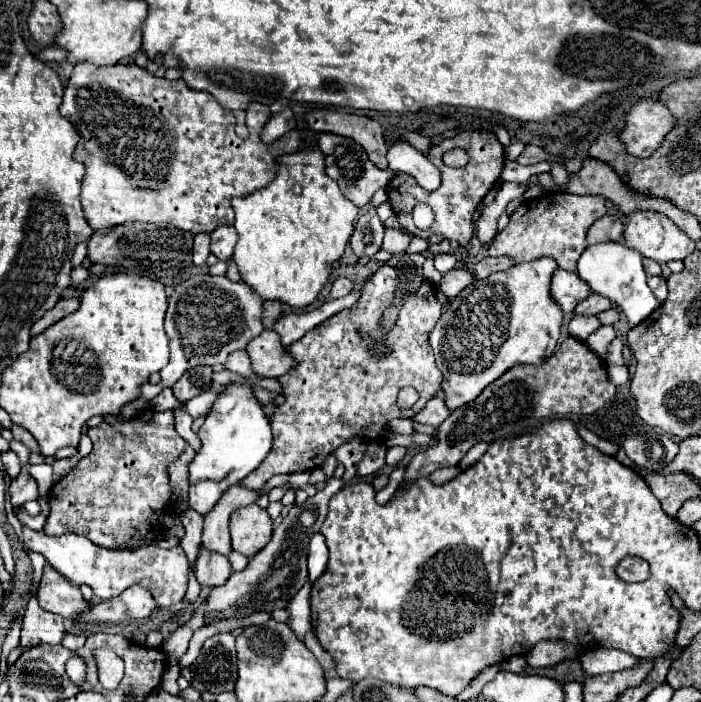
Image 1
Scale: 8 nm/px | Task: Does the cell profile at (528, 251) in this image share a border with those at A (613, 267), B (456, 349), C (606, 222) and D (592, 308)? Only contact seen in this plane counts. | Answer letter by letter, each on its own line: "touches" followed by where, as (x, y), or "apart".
A: touches (579, 258)
B: touches (537, 258)
C: touches (591, 226)
D: apart

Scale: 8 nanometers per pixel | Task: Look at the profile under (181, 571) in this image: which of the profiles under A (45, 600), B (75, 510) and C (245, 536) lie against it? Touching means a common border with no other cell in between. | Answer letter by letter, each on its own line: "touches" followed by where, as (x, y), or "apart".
A: touches (62, 575)
B: touches (85, 537)
C: apart

